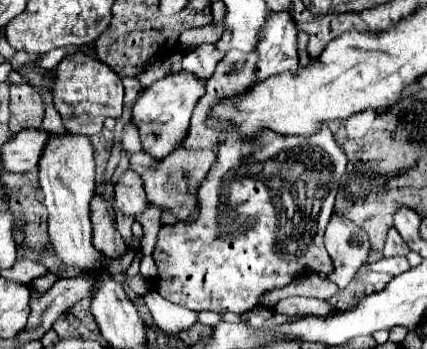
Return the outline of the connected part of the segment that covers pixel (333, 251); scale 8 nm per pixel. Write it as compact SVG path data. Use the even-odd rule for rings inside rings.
M327 225L325 247L335 263L335 273L331 279L343 289L349 285L357 267L367 261L371 251L369 235L357 225Z

